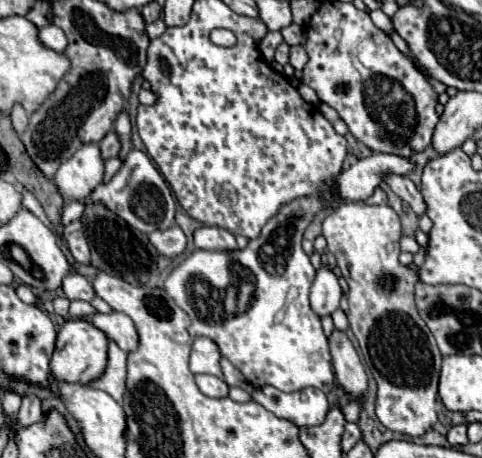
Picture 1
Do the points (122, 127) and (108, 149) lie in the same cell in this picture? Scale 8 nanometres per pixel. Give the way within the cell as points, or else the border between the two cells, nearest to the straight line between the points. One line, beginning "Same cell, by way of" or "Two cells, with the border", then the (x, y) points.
Two cells, with the border (114, 129), (116, 130), (116, 133), (118, 133), (118, 135), (120, 136), (121, 141), (121, 151), (119, 156)

